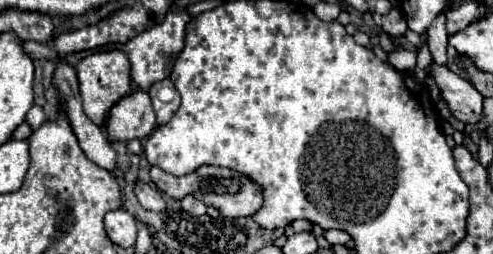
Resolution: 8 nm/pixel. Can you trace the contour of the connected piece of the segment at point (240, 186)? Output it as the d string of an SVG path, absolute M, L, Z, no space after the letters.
M202 165L196 171L192 171L188 175L182 175L182 177L170 175L170 173L162 171L160 167L152 167L150 177L156 183L156 187L160 191L164 191L166 195L170 195L172 199L184 199L186 195L194 195L196 199L200 199L208 207L216 207L220 211L220 215L230 217L230 219L250 217L262 207L262 191L246 175L236 173L232 169L226 169L226 167Z

